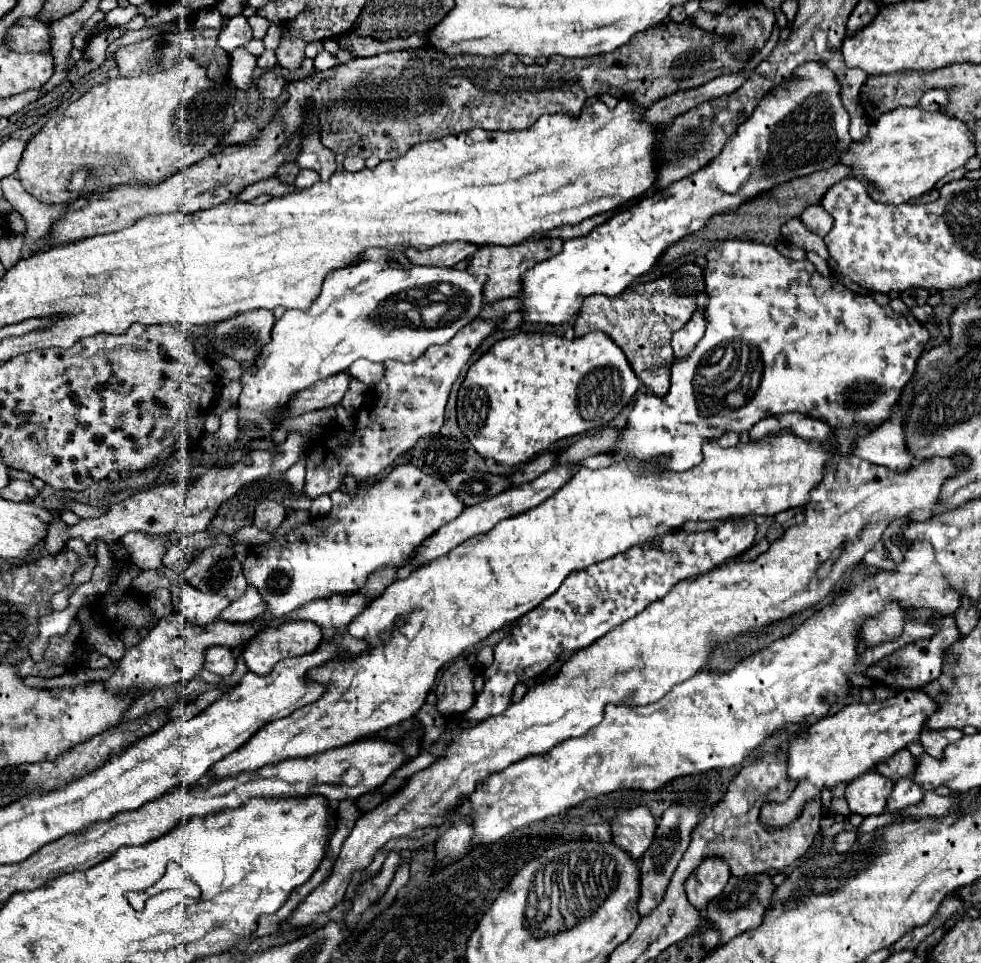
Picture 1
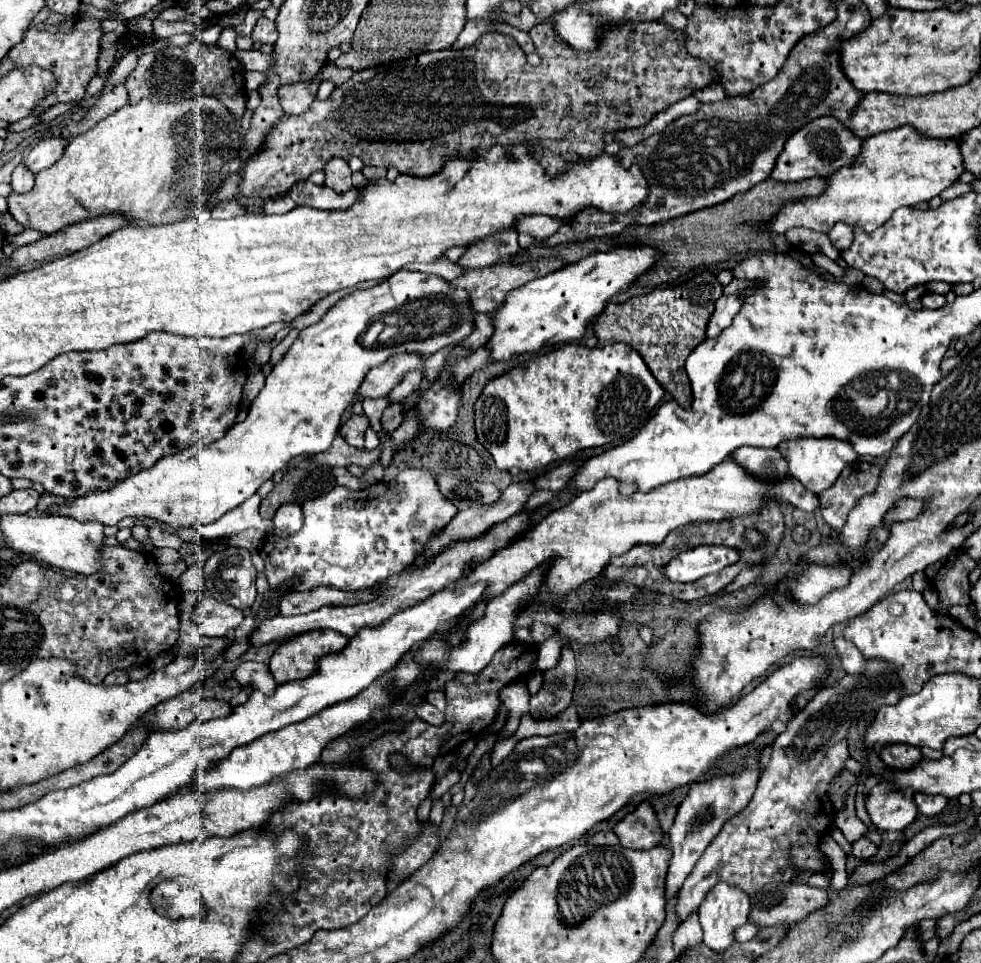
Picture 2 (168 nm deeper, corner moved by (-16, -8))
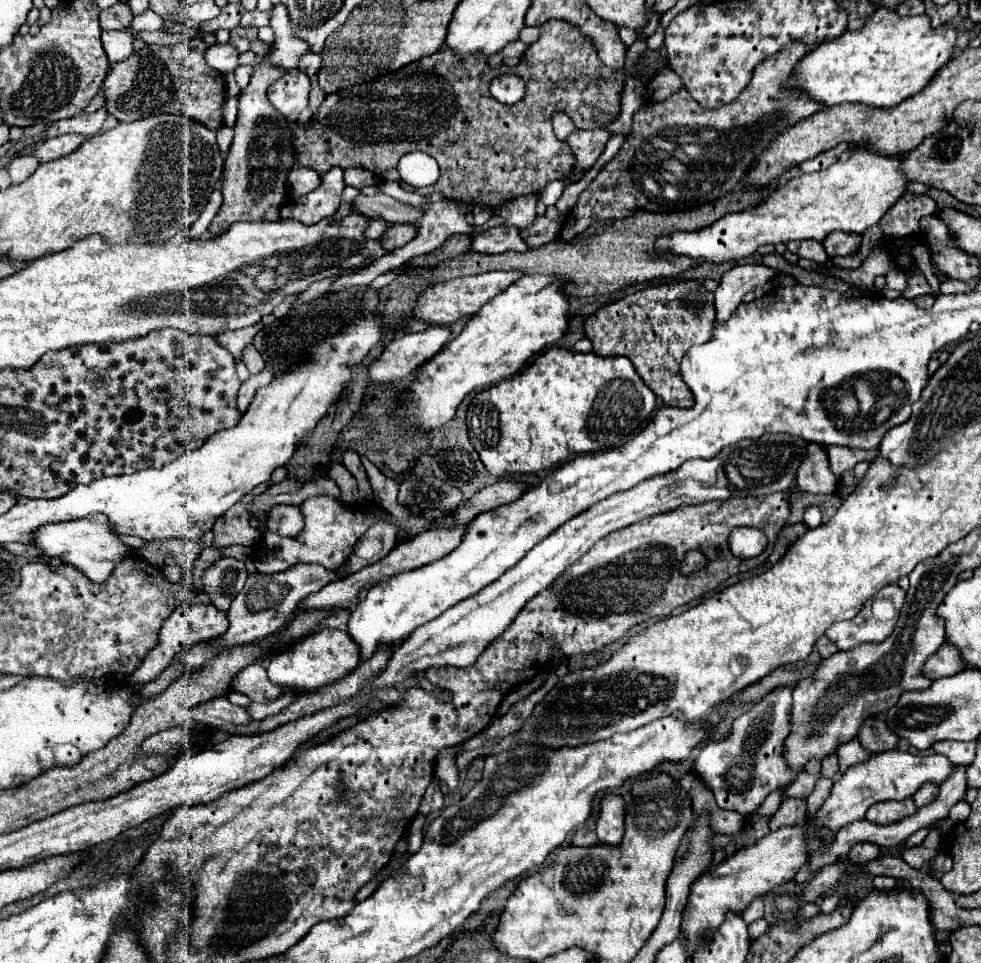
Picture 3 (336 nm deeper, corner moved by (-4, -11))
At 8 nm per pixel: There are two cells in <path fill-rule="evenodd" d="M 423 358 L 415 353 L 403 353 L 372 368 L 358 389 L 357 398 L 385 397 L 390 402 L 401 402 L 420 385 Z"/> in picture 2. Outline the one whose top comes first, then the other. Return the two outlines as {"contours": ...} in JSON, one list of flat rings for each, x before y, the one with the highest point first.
{"contours":[[[403,353,372,368,358,389,357,398,388,399,390,391,402,382,404,375,415,370,423,371,423,358,415,353]],[[415,370,404,375,402,382,390,391,388,400,390,402,395,401,396,403,404,400,412,391,418,388,422,380,422,373,423,371,421,370]]]}

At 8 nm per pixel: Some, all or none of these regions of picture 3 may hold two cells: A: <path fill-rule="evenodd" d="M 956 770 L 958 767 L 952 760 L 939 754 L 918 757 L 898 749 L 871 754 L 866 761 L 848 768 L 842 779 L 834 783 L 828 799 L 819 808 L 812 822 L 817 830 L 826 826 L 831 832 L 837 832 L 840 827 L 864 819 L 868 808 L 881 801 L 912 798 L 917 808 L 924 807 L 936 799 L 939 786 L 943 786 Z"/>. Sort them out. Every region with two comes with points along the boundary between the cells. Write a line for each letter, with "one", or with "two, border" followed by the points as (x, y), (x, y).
A: two, border (938, 786), (932, 784), (923, 785), (910, 797)

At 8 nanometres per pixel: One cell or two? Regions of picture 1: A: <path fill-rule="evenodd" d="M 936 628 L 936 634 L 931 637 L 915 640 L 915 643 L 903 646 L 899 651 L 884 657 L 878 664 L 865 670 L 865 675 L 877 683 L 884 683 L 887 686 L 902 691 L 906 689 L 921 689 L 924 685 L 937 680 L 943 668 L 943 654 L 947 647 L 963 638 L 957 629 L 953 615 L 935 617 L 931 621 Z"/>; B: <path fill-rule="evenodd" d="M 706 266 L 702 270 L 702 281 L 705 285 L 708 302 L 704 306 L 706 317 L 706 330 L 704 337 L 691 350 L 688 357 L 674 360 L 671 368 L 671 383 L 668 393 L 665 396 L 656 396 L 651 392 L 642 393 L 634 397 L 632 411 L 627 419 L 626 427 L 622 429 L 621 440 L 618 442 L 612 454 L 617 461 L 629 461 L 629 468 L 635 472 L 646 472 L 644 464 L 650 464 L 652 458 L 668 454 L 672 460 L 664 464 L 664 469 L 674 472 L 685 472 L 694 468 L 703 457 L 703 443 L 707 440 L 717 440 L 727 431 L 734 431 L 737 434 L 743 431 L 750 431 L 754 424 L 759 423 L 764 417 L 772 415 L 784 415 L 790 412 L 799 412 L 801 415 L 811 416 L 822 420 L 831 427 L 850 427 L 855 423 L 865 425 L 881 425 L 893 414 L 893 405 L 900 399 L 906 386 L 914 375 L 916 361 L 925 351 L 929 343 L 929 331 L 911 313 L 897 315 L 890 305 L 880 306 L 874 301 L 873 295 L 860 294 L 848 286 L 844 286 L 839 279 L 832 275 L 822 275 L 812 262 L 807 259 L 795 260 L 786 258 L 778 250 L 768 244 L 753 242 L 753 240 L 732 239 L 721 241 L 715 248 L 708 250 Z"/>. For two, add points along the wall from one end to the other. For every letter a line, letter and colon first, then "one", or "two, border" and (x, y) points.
A: one
B: one

